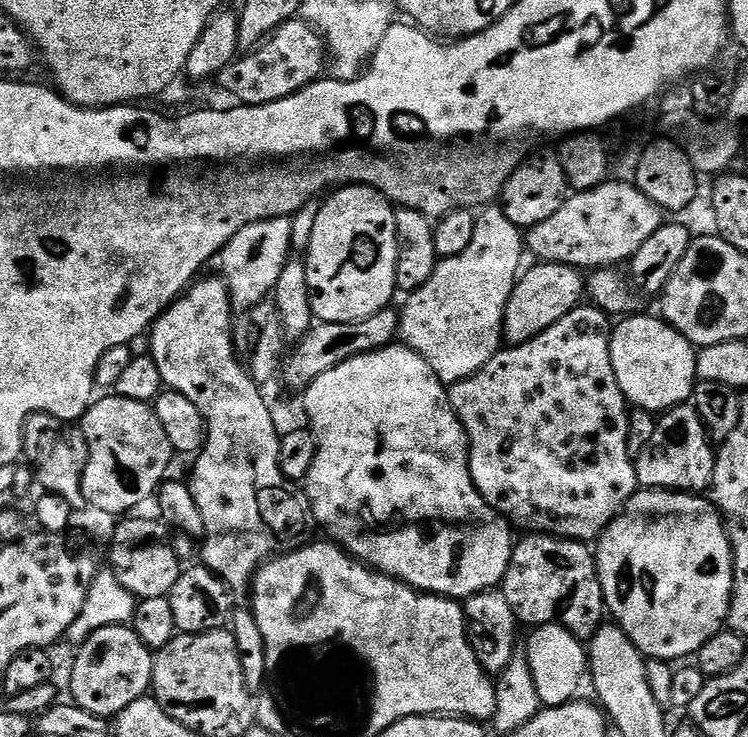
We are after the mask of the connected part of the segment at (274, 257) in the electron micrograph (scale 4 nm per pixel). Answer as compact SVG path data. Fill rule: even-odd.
M287 216L254 222L238 230L238 234L234 234L228 245L214 257L214 268L220 271L217 272L219 279L228 288L233 309L243 310L265 303L271 297L278 274L282 274L292 251L292 222Z

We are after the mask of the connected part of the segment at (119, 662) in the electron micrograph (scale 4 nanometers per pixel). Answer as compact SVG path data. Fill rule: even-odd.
M106 626L90 634L87 642L79 645L77 652L80 653L72 664L71 699L82 710L90 710L90 714L98 714L105 718L115 718L122 710L126 710L126 706L130 706L130 702L134 702L151 689L154 652L144 645L142 638L138 638L131 626Z

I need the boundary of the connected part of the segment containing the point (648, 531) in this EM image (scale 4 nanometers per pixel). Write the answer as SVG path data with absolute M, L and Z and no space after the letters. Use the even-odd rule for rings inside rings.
M640 490L635 496L628 499L620 514L613 518L610 526L600 535L594 548L596 558L596 572L600 575L600 585L604 591L604 603L611 619L619 624L620 628L638 646L638 650L645 657L654 660L677 662L683 656L695 657L715 632L725 627L728 618L728 607L732 605L732 541L726 531L725 521L722 519L715 504L709 502L703 495L671 490Z

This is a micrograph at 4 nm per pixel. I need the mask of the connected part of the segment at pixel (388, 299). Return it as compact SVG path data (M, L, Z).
M367 184L337 187L328 198L321 203L318 218L314 218L314 234L310 234L310 246L304 260L306 282L312 295L312 315L317 321L362 322L389 307L393 303L392 295L398 292L396 208L379 190Z

